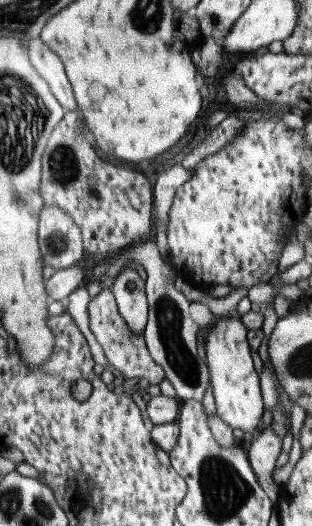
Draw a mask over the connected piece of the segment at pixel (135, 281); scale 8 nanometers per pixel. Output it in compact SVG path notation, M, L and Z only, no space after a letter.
M123 269L114 278L111 293L115 297L119 314L133 334L143 334L148 320L146 281L133 269Z

